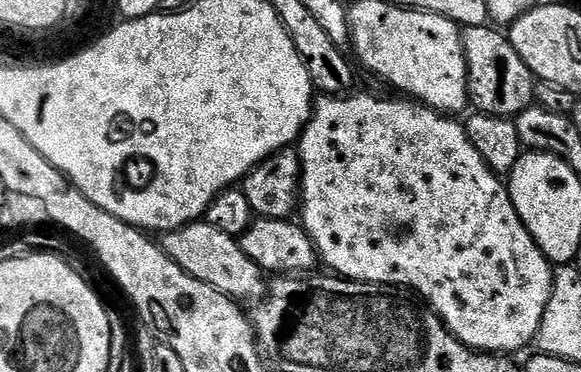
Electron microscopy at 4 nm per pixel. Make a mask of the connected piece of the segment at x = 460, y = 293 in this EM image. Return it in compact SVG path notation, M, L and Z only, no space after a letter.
M360 92L357 96L353 94L324 94L313 103L312 117L308 119L308 123L304 125L303 132L300 133L298 141L298 151L300 155L300 175L299 175L299 205L298 218L304 232L312 240L312 245L316 248L316 255L325 264L329 273L335 274L346 280L357 280L363 284L395 284L404 290L411 290L427 307L439 316L442 323L448 328L448 333L454 338L458 338L458 342L462 342L466 347L473 348L475 352L491 352L493 354L516 354L519 348L524 348L527 344L531 345L536 339L538 330L542 326L542 314L546 314L546 306L550 302L550 294L554 287L554 266L546 258L546 254L542 254L542 250L538 246L538 242L534 242L534 238L530 234L530 230L526 230L526 226L522 222L522 218L518 218L518 210L514 210L514 202L508 193L507 183L497 173L492 171L492 167L482 158L482 154L478 154L478 150L474 146L474 142L470 142L468 137L468 129L463 123L460 124L459 119L453 118L451 115L443 112L436 112L428 105L419 103L411 98L396 98L400 100L387 100L384 96L371 96L368 92Z

